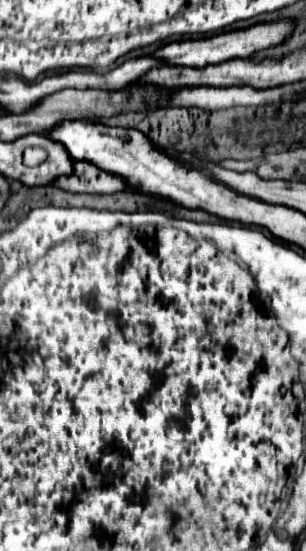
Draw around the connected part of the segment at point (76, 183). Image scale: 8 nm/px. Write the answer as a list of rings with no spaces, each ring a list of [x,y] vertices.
[[[75,161],[75,171],[69,177],[59,177],[53,185],[73,193],[117,193],[131,191],[119,175],[111,175],[87,161]]]

